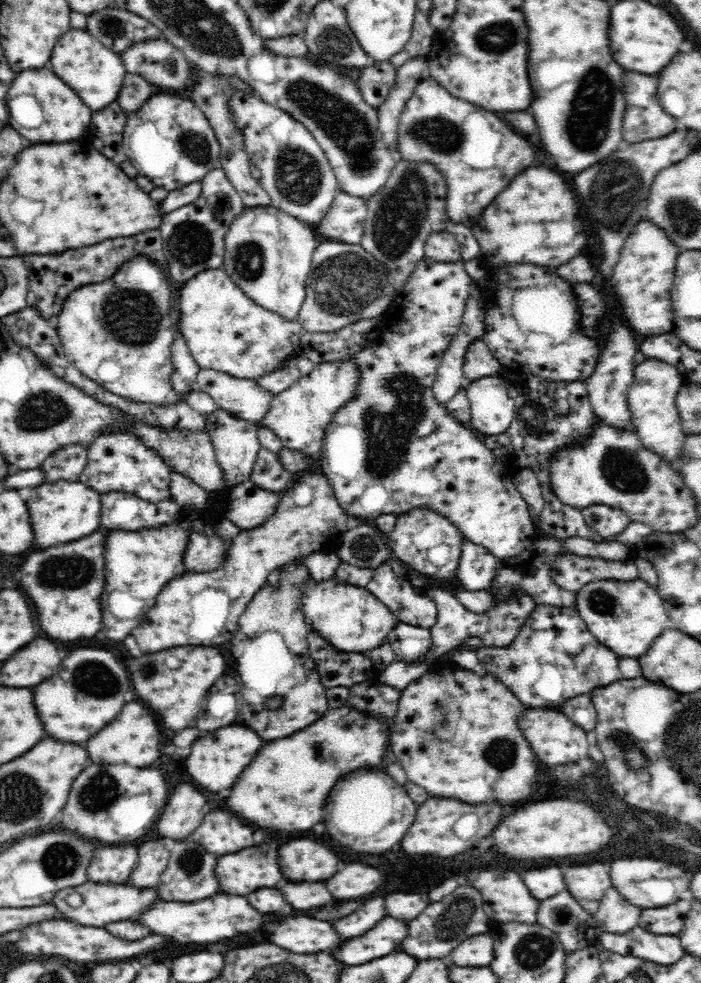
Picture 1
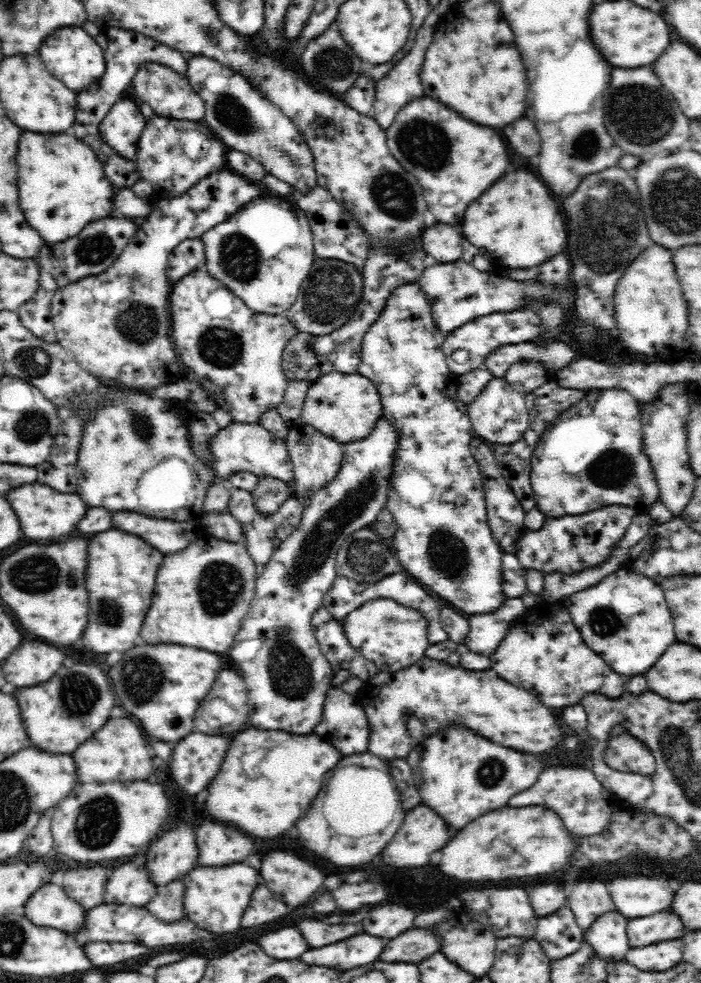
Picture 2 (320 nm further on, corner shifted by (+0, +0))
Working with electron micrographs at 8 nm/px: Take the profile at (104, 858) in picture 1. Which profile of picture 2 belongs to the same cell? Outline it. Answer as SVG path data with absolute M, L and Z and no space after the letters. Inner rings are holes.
M80 868L68 870L63 877L64 893L74 902L90 910L104 903L104 886L106 886L106 868Z

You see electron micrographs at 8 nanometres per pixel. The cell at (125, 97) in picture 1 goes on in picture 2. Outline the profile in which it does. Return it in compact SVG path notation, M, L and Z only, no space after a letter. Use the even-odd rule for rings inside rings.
M125 97L111 106L98 131L102 141L120 158L134 161L138 158L137 144L146 123L139 105Z

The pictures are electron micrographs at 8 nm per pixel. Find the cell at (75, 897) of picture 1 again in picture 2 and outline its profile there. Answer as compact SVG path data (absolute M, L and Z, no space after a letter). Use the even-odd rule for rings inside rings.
M46 883L32 892L22 910L24 917L34 925L56 928L65 933L74 932L84 924L84 907L55 883Z

